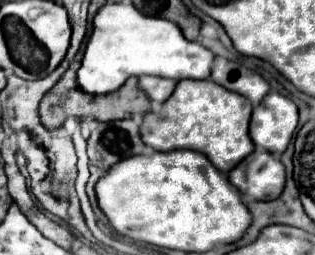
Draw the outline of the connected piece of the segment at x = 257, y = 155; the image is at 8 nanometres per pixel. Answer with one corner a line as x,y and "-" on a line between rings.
255,150
243,160
243,174
245,178
239,178
237,174
229,174
231,182
237,184
237,188
243,192
245,198
251,200
275,200
285,186
285,166
281,160
265,150

